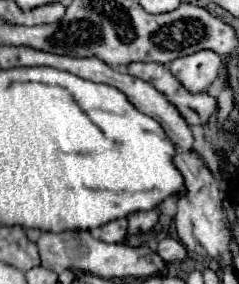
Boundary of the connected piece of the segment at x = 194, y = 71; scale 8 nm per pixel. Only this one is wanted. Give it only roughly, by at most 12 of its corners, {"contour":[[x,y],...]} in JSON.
{"contour":[[200,50],[174,60],[170,70],[190,92],[216,80],[222,58]]}

